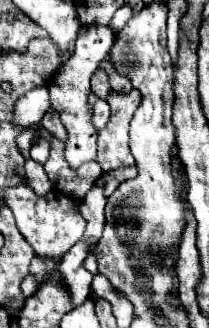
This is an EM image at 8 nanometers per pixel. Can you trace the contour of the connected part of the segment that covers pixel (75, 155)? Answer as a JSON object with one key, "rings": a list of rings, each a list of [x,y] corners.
{"rings":[[[91,25],[91,27],[81,27],[79,29],[79,39],[75,43],[75,53],[73,57],[59,69],[59,73],[55,75],[55,79],[49,85],[49,95],[51,95],[51,107],[55,111],[59,111],[63,125],[67,127],[67,141],[65,141],[65,157],[71,165],[71,169],[79,169],[83,163],[95,161],[95,151],[97,151],[97,131],[93,127],[93,119],[91,119],[91,105],[89,105],[89,81],[91,75],[95,73],[95,69],[99,67],[99,63],[107,57],[109,49],[111,49],[111,39],[113,31],[109,27],[99,27],[99,25]]]}

